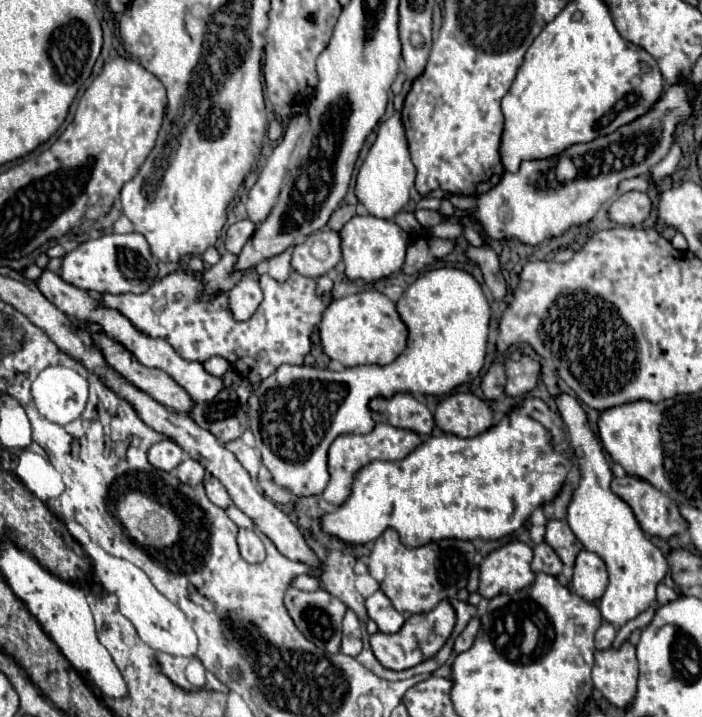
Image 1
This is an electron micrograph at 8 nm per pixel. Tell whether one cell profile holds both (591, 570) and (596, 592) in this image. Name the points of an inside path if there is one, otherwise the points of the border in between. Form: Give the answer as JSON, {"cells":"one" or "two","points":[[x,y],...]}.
{"cells":"one","points":[[595,581]]}

